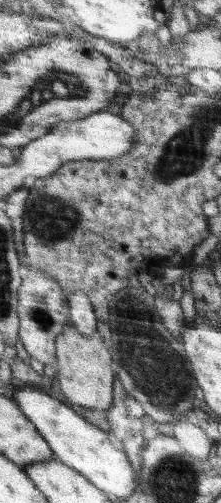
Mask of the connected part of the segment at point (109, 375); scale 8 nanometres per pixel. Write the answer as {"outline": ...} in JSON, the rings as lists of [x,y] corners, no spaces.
{"outline":[[[69,327],[65,331],[65,337],[61,337],[61,365],[55,365],[59,373],[60,389],[68,401],[85,408],[97,410],[109,409],[113,405],[113,381],[115,371],[111,369],[114,361],[111,361],[111,354],[107,351],[101,334],[95,331],[93,335],[85,337],[75,327]]]}

